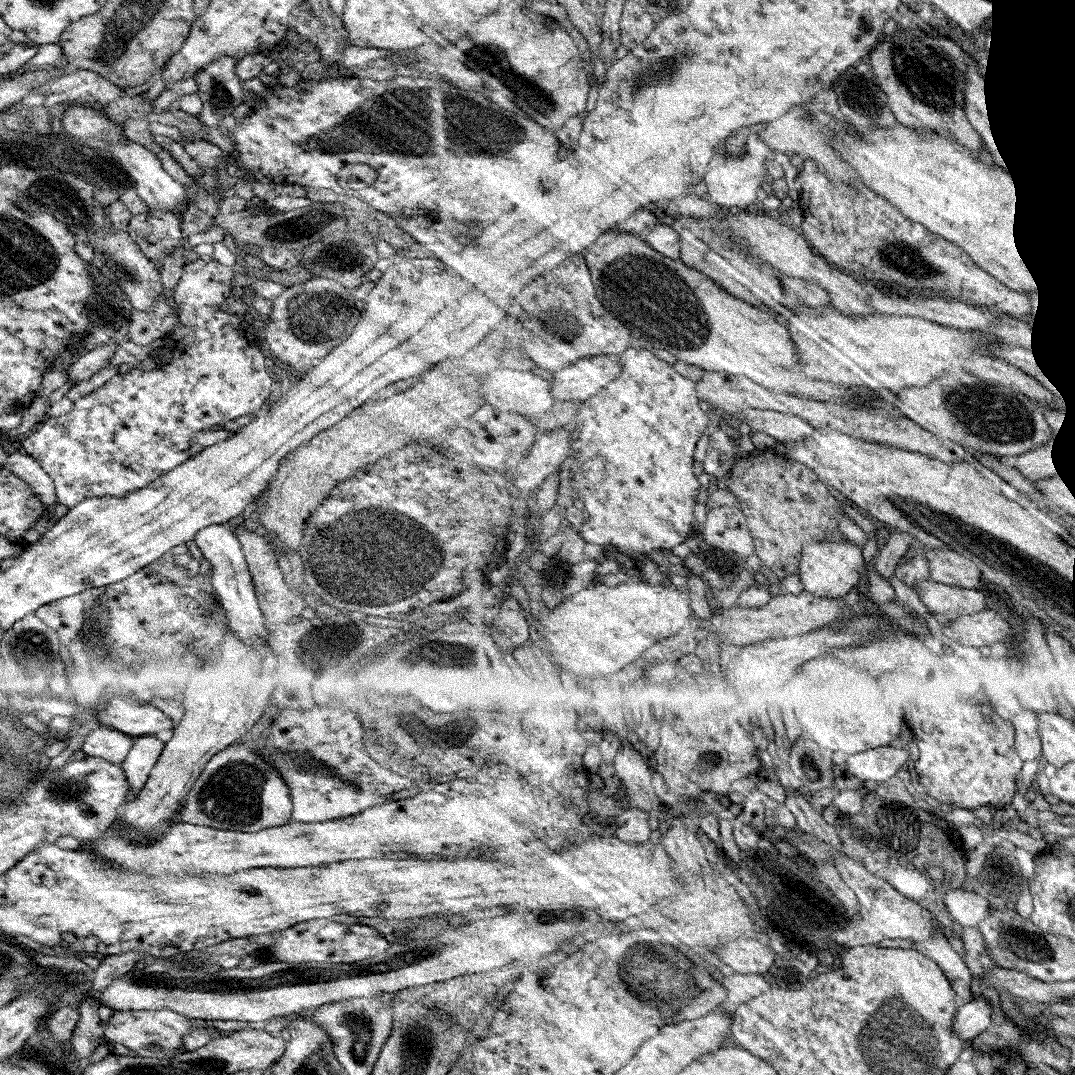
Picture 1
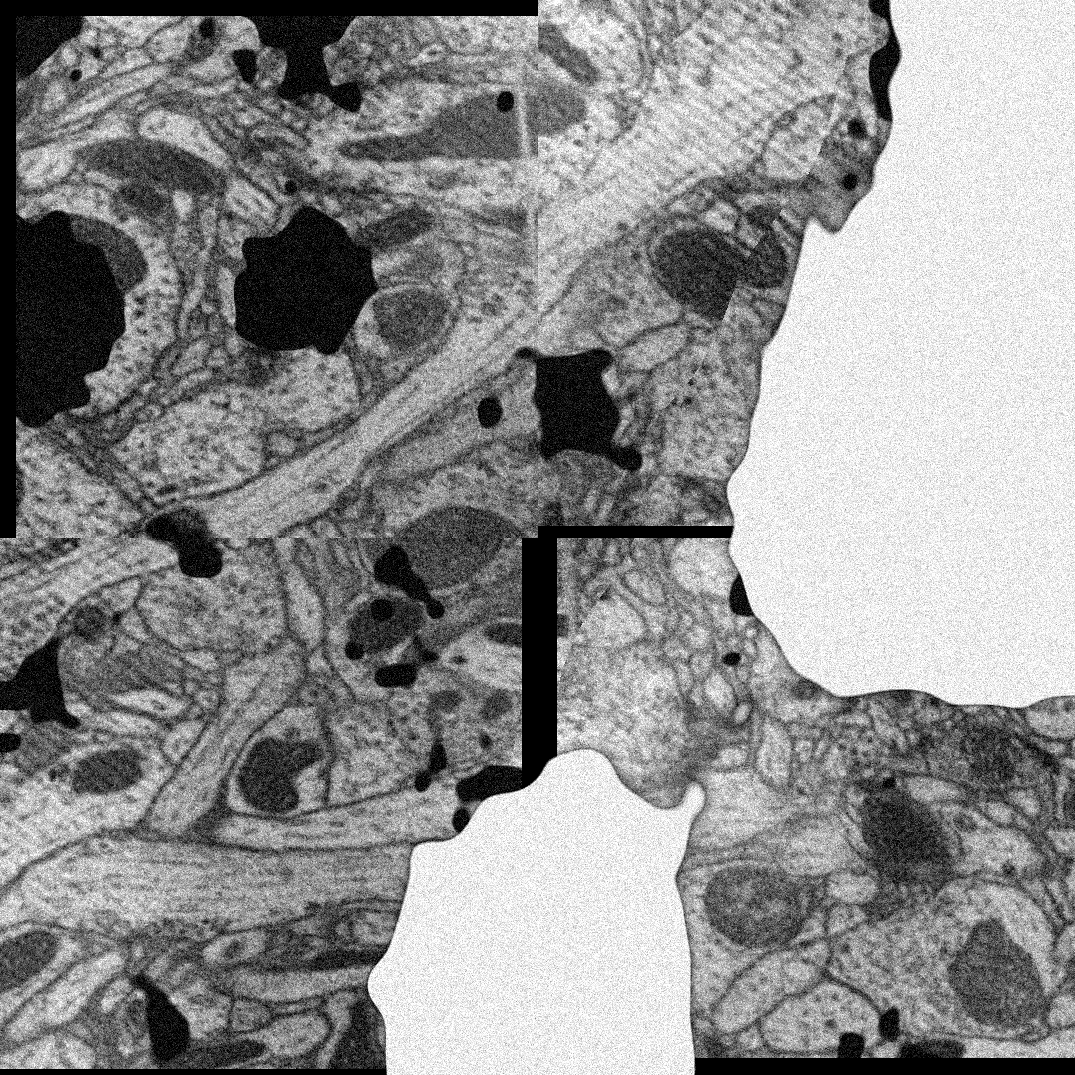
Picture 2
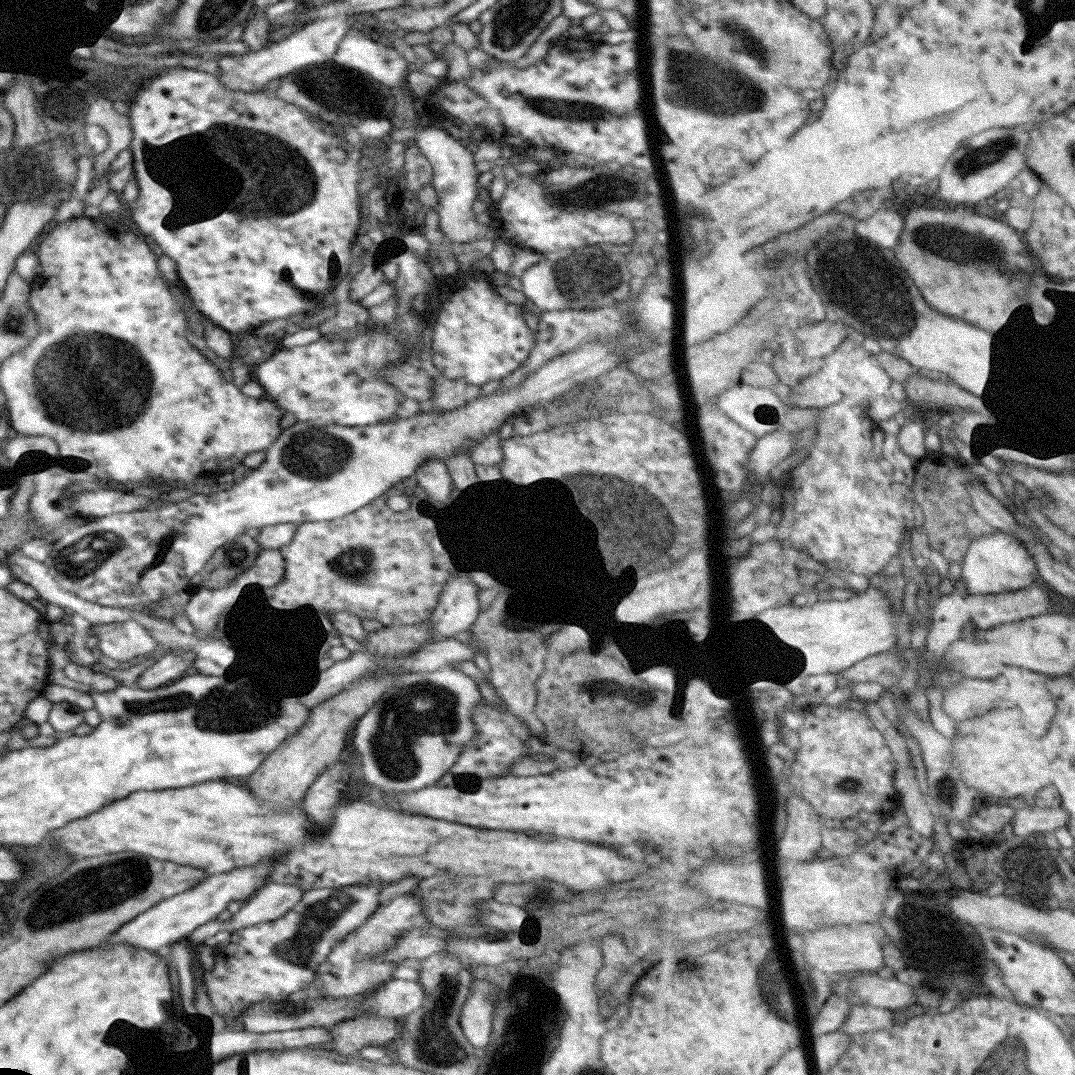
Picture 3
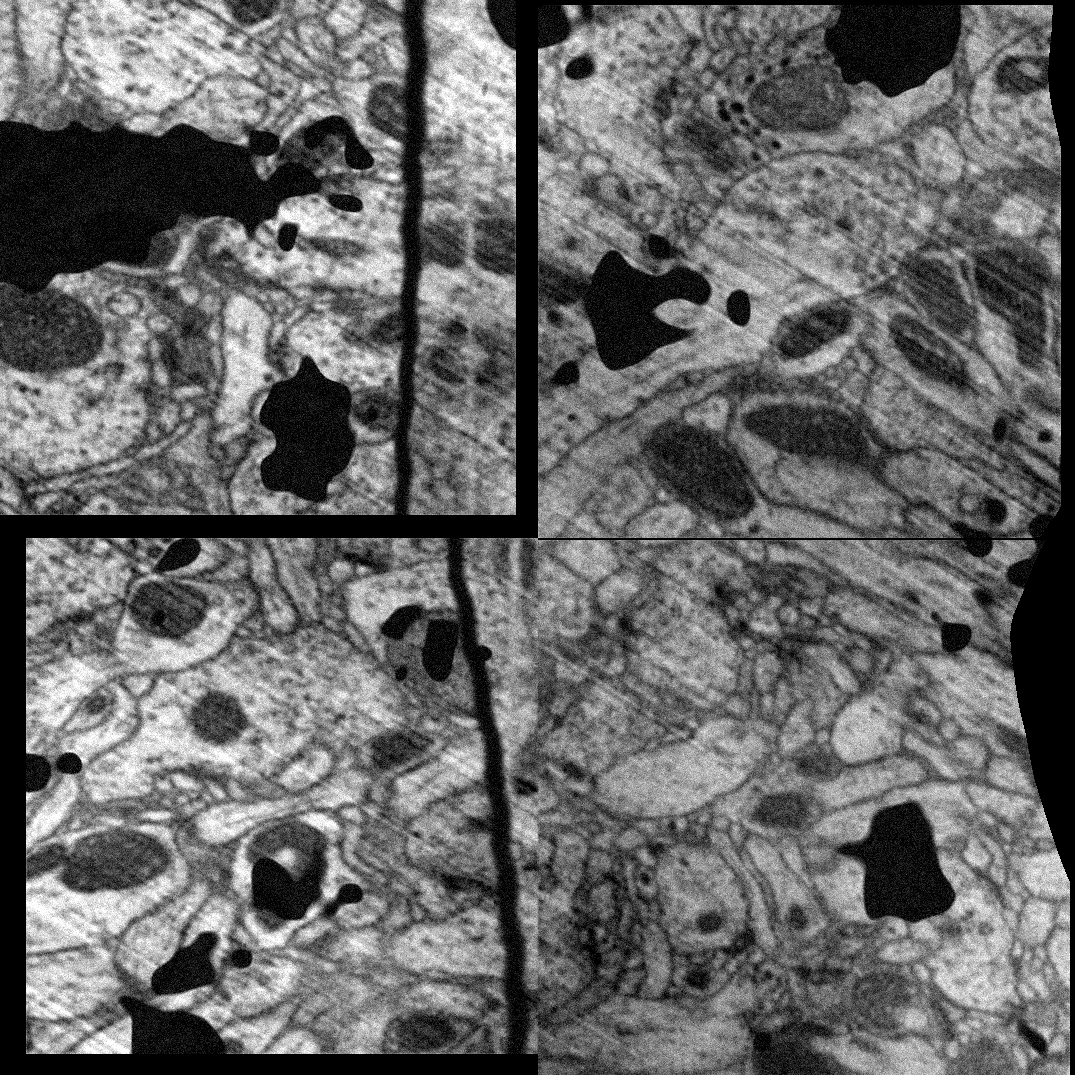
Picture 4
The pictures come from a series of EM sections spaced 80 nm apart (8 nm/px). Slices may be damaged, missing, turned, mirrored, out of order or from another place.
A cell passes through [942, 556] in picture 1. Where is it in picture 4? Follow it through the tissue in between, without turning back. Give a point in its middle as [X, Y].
[1002, 773]

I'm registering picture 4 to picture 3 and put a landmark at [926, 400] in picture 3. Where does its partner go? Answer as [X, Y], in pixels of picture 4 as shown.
[775, 577]

